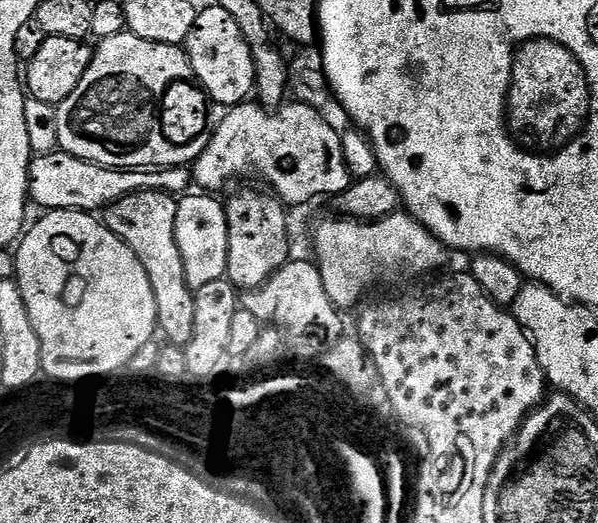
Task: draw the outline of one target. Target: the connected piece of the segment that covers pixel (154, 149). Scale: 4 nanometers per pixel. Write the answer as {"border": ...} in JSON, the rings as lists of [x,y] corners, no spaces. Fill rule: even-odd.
{"border":[[[124,32],[117,36],[104,38],[94,47],[89,68],[85,68],[85,76],[81,76],[81,84],[77,84],[77,88],[73,88],[73,92],[69,92],[67,99],[55,107],[55,111],[57,112],[58,149],[62,153],[72,154],[73,157],[80,158],[86,162],[105,166],[108,170],[134,170],[136,172],[143,172],[148,168],[187,166],[194,163],[195,159],[200,158],[203,155],[203,149],[207,147],[208,139],[206,137],[199,137],[203,133],[205,133],[204,135],[208,133],[207,117],[210,116],[211,109],[213,109],[212,103],[209,101],[206,93],[197,85],[197,79],[193,72],[193,64],[189,60],[187,51],[183,46],[157,44],[149,40],[141,40],[141,36],[137,36],[136,34]]]}

